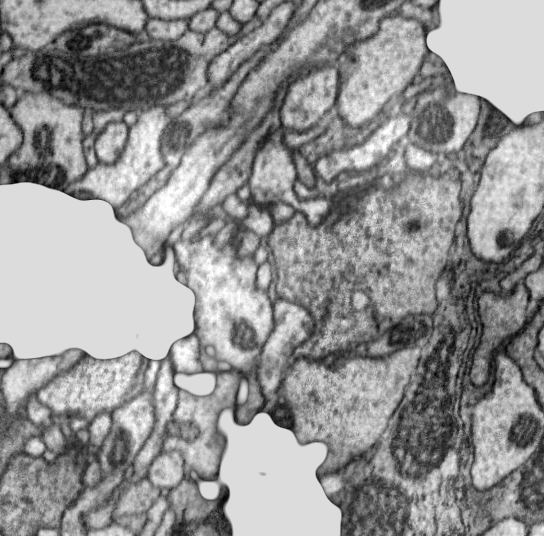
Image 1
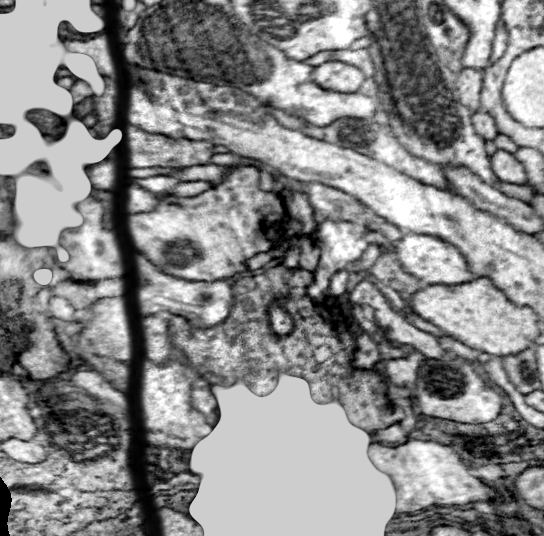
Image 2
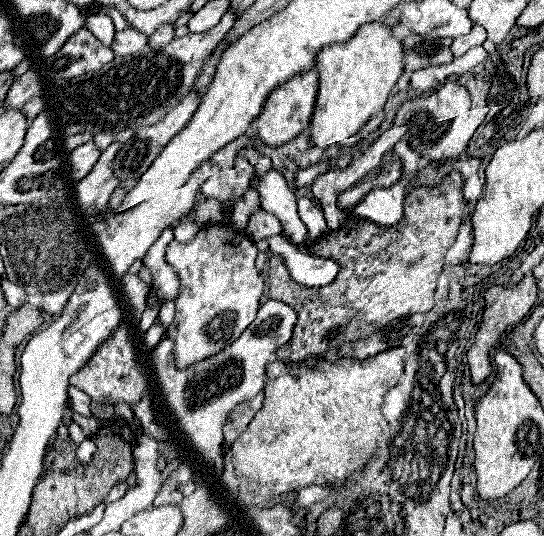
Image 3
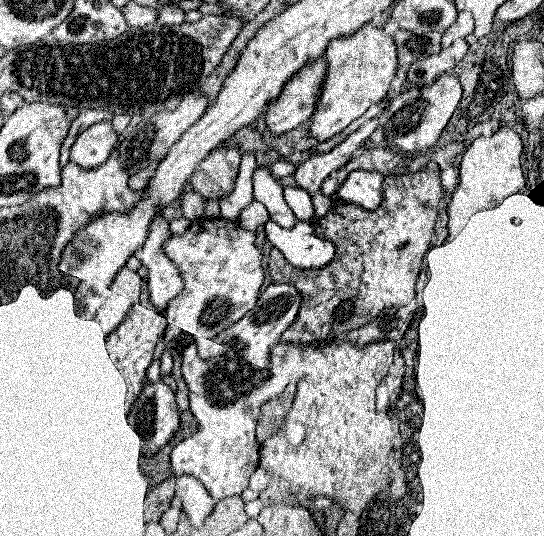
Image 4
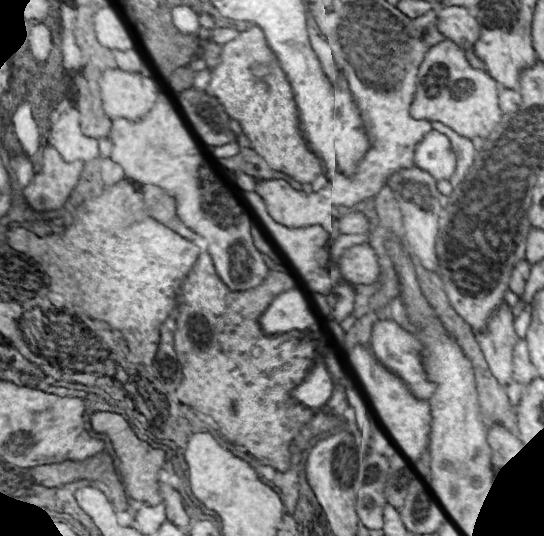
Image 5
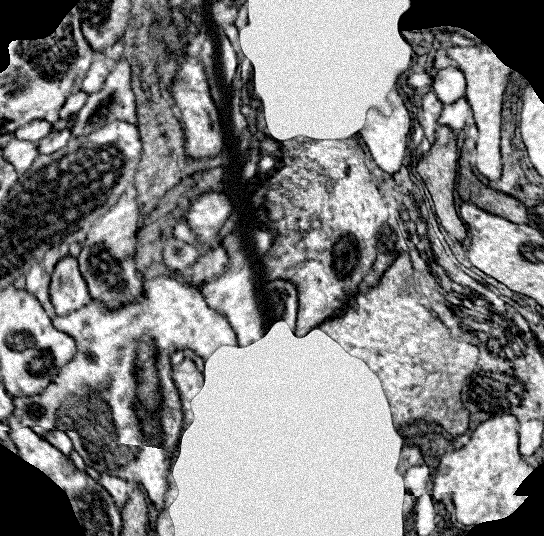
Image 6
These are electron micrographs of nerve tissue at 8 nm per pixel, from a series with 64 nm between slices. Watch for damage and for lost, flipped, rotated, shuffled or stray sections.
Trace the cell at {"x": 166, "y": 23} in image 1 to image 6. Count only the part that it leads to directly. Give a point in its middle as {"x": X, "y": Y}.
{"x": 21, "y": 153}

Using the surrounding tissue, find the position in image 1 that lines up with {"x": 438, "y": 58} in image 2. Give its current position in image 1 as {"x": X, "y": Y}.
{"x": 125, "y": 50}

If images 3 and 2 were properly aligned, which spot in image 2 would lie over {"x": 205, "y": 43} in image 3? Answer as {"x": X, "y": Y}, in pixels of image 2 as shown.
{"x": 478, "y": 172}

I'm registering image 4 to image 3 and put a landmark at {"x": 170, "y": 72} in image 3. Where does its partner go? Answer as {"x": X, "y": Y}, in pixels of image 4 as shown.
{"x": 189, "y": 53}

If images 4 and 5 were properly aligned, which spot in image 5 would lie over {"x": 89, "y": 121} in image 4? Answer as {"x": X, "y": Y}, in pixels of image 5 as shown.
{"x": 460, "y": 163}

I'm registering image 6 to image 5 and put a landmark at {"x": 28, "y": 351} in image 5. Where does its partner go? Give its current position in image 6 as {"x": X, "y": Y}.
{"x": 519, "y": 325}

